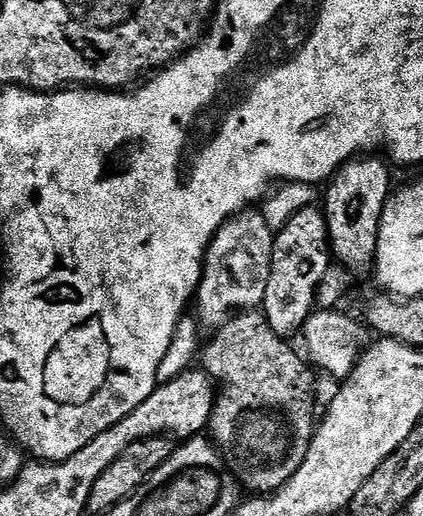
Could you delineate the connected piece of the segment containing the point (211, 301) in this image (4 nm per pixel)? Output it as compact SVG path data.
M258 210L239 212L224 223L207 250L202 281L196 291L195 317L204 330L216 331L233 314L262 306L272 272L274 244L275 231Z

